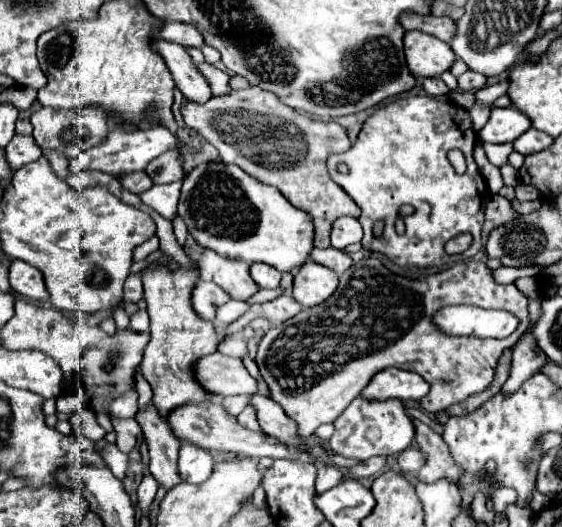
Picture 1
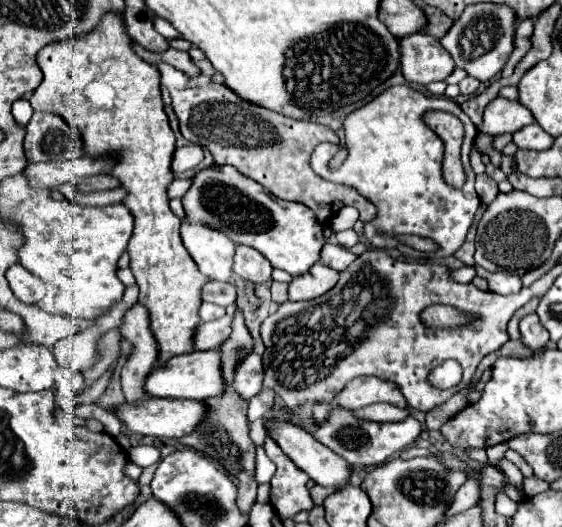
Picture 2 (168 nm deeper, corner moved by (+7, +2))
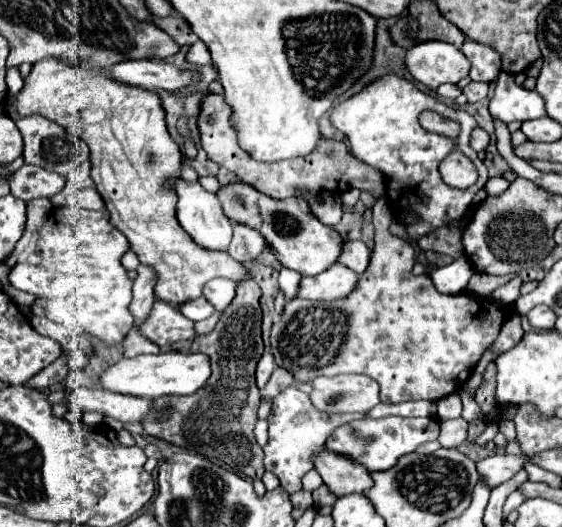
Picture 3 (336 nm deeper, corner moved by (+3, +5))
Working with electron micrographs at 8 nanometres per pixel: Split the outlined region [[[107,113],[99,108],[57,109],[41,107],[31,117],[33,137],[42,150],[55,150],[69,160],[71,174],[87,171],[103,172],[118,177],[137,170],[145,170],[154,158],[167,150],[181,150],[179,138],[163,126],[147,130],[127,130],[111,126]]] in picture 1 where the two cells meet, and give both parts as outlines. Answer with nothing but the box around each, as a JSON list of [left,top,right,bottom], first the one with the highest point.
[[31,107,111,160],[67,125,181,177]]

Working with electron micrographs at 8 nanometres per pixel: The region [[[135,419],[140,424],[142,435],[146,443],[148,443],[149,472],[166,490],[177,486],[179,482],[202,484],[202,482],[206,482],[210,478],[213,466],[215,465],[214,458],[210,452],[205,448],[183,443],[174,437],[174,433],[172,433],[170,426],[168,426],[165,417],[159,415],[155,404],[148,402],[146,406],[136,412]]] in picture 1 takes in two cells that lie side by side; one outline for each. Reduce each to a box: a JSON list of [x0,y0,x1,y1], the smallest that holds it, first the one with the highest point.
[[135,402,182,490],[177,443,214,484]]

